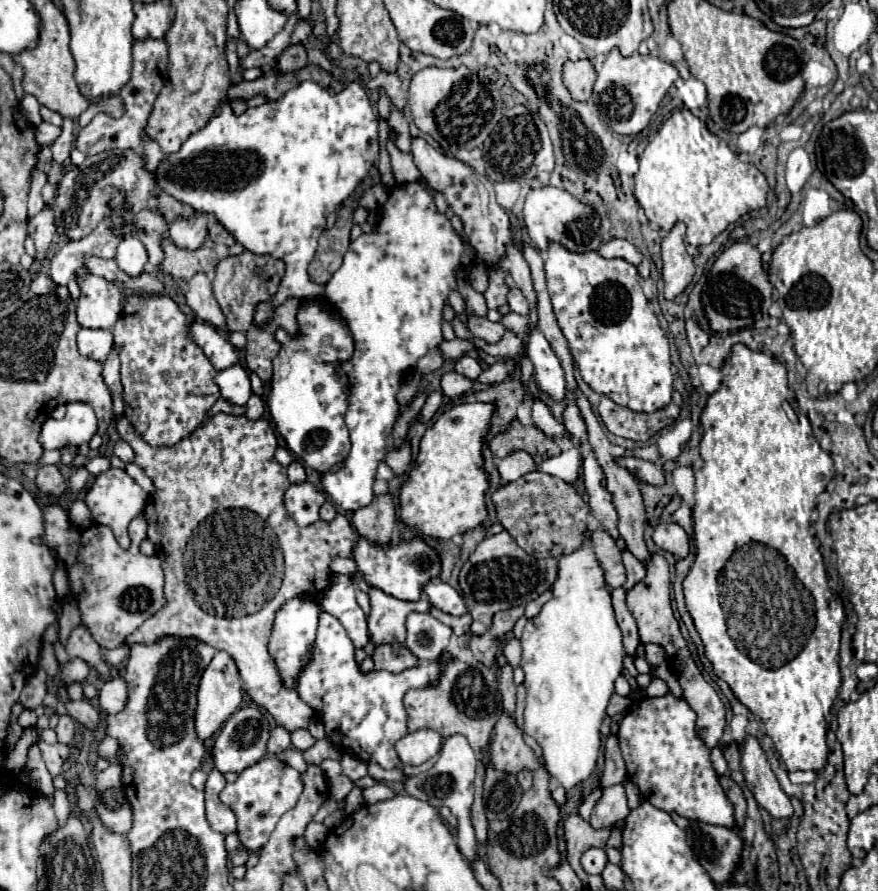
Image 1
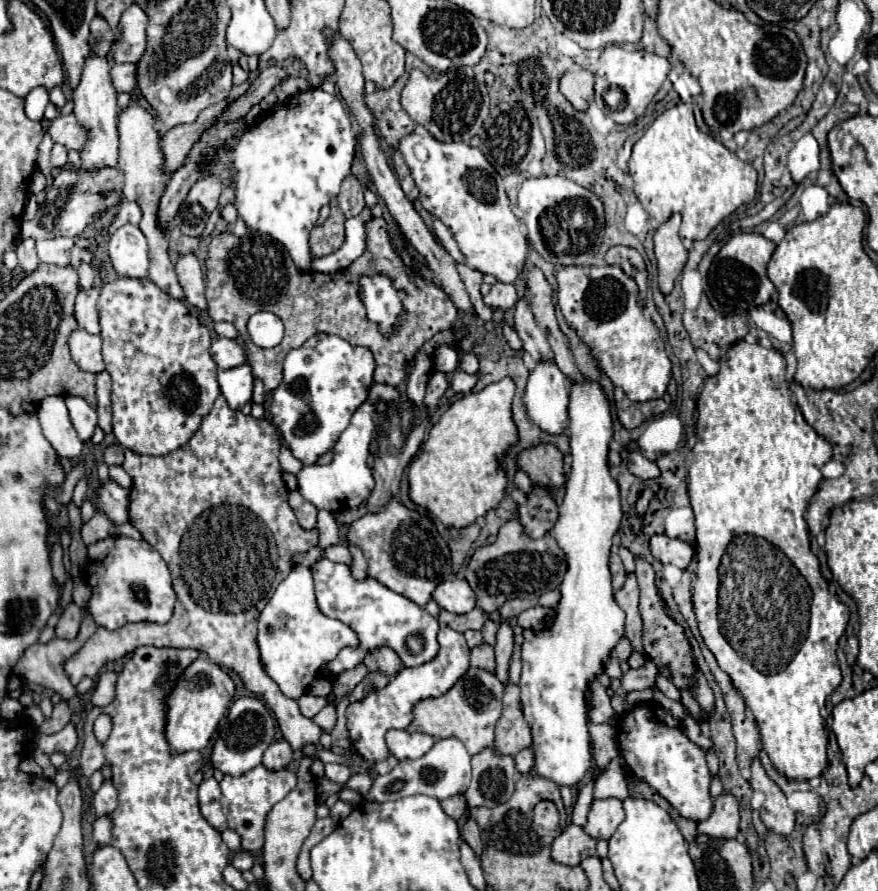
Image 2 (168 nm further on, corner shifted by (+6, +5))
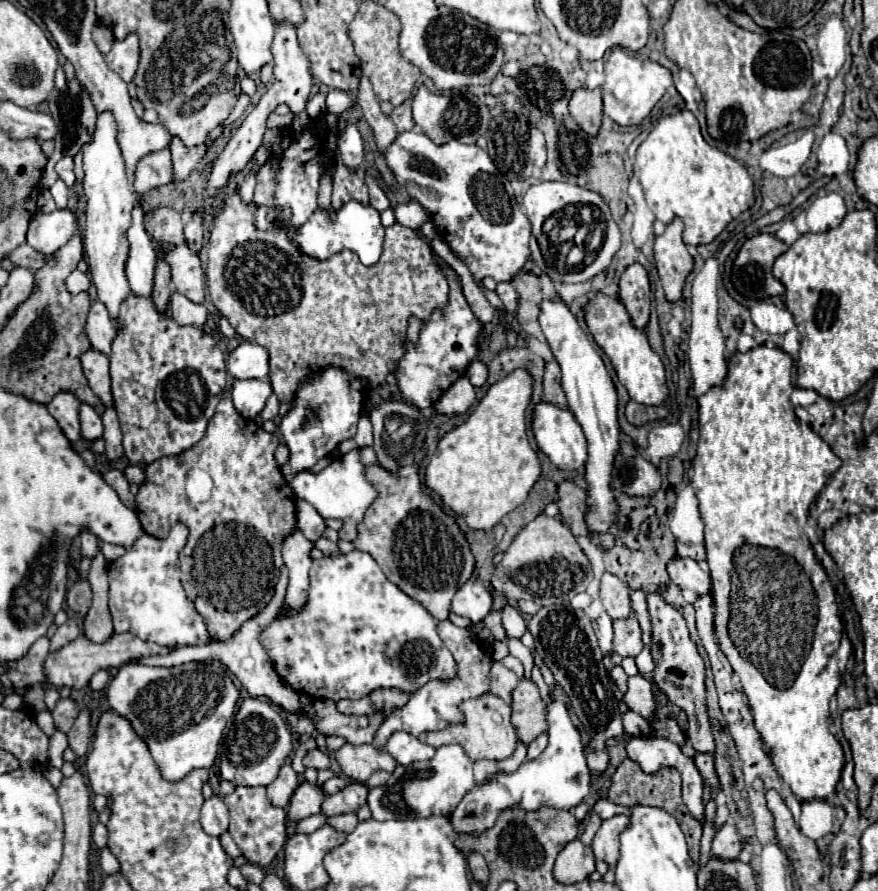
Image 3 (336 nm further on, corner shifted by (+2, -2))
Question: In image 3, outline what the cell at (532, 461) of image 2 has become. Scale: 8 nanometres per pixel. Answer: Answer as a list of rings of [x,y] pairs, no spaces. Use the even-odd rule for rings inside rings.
[[[565,481],[563,485],[559,485],[557,505],[561,509],[563,521],[569,525],[575,537],[591,537],[591,531],[585,523],[585,515],[587,515],[587,491],[585,489],[577,487],[571,481]]]

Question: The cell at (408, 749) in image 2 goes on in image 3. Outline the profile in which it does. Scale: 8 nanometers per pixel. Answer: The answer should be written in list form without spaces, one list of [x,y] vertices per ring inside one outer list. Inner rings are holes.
[[[397,731],[387,739],[385,751],[399,765],[411,765],[415,761],[429,761],[435,755],[433,747],[429,747],[427,743],[421,743],[417,737],[403,731]]]

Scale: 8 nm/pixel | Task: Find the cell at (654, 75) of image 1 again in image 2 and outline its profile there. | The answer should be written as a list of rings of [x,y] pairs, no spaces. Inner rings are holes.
[[[605,46],[599,58],[599,70],[595,72],[595,104],[617,124],[633,124],[649,106],[661,84],[667,80],[671,64],[667,58],[657,54],[635,50],[627,52],[621,46]]]

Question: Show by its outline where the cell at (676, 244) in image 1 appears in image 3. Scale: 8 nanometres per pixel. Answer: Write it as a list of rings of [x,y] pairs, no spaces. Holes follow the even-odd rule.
[[[673,219],[667,225],[665,233],[659,235],[653,245],[653,257],[659,271],[659,279],[669,301],[681,299],[683,283],[693,269],[693,257],[687,253],[687,247],[681,241],[681,233],[683,233],[681,219]]]

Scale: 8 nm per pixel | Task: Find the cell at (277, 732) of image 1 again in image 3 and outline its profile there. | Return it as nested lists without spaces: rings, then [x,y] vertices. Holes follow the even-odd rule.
[[[287,763],[285,767],[281,767],[279,777],[267,785],[267,799],[271,801],[273,807],[281,807],[285,809],[289,805],[291,795],[295,793],[295,789],[299,787],[299,779],[297,773],[293,771],[293,767]]]

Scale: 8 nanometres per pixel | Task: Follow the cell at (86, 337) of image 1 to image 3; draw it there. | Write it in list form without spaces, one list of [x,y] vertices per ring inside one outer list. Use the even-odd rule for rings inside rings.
[[[91,349],[81,357],[81,363],[83,363],[83,371],[85,371],[85,377],[87,377],[89,387],[93,389],[93,393],[103,401],[105,407],[113,407],[109,357]]]

